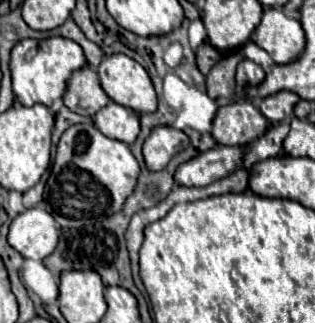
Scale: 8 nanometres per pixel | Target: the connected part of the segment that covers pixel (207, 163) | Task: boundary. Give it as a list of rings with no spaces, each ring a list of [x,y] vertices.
[[[217,146],[213,150],[201,152],[175,170],[175,182],[189,188],[209,186],[211,182],[225,178],[227,174],[231,174],[231,170],[235,170],[235,166],[239,166],[239,154],[243,154],[243,148],[237,146]]]

